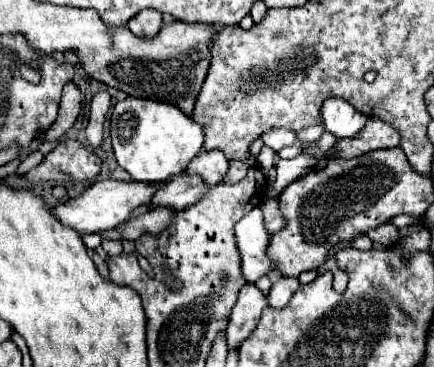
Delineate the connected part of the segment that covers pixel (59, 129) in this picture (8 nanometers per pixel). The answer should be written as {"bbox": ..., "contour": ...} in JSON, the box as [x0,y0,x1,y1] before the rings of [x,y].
{"bbox":[44,84,80,142],"contour":[[[68,84],[62,92],[62,102],[60,102],[60,112],[56,122],[50,126],[50,130],[44,134],[44,142],[56,142],[62,140],[62,136],[70,130],[74,120],[78,118],[80,112],[80,90],[76,84]]]}

